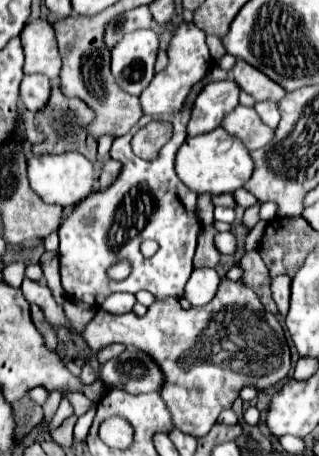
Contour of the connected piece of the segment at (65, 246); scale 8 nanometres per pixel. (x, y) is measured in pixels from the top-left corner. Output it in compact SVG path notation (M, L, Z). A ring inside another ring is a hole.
M212 66L210 74L206 74L206 78L198 82L198 86L194 86L190 98L186 100L186 106L178 114L168 116L168 122L172 122L174 126L174 134L154 160L142 160L130 148L132 134L138 128L146 126L154 116L142 116L128 134L114 140L110 148L110 158L122 162L118 178L106 190L98 190L80 204L76 204L68 212L68 216L64 216L58 230L62 288L70 300L80 300L92 308L98 308L114 292L136 294L138 290L150 290L156 298L182 298L184 284L192 274L192 258L202 224L196 214L196 194L178 178L174 170L174 160L178 148L186 140L186 126L190 122L194 100L206 84L226 78L228 72ZM88 214L94 216L92 224L84 224L84 216ZM144 240L156 240L160 244L160 250L152 258L144 258L140 254L140 244ZM118 256L126 256L128 260L132 260L132 274L122 282L106 278L106 268Z

